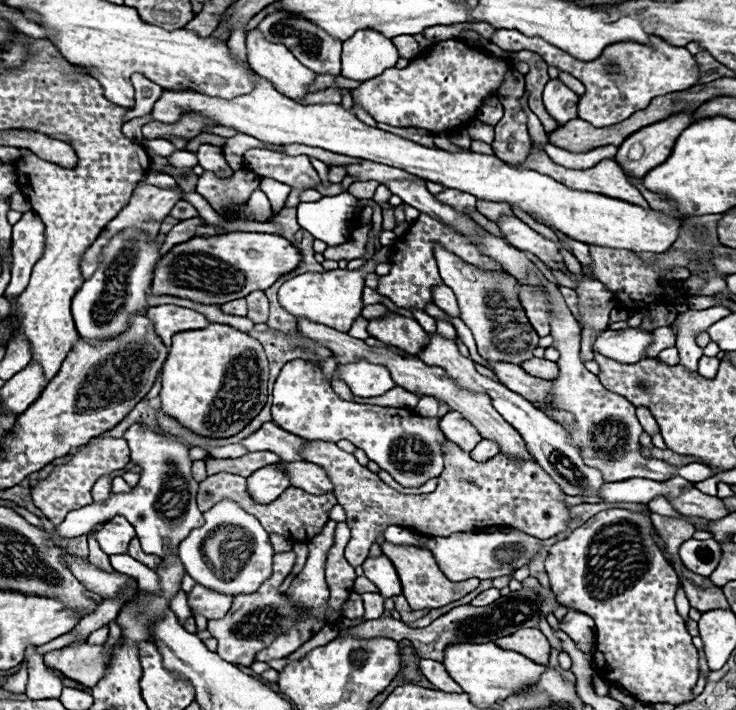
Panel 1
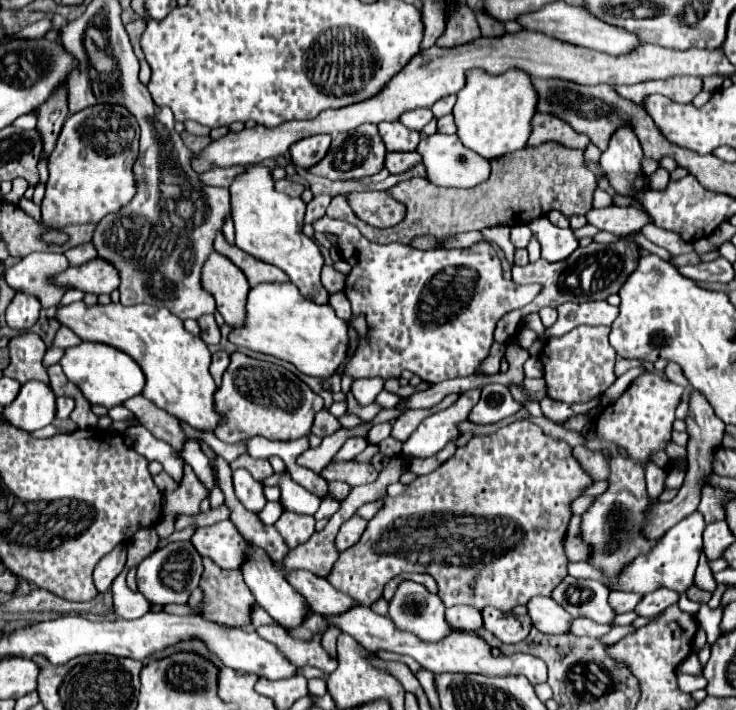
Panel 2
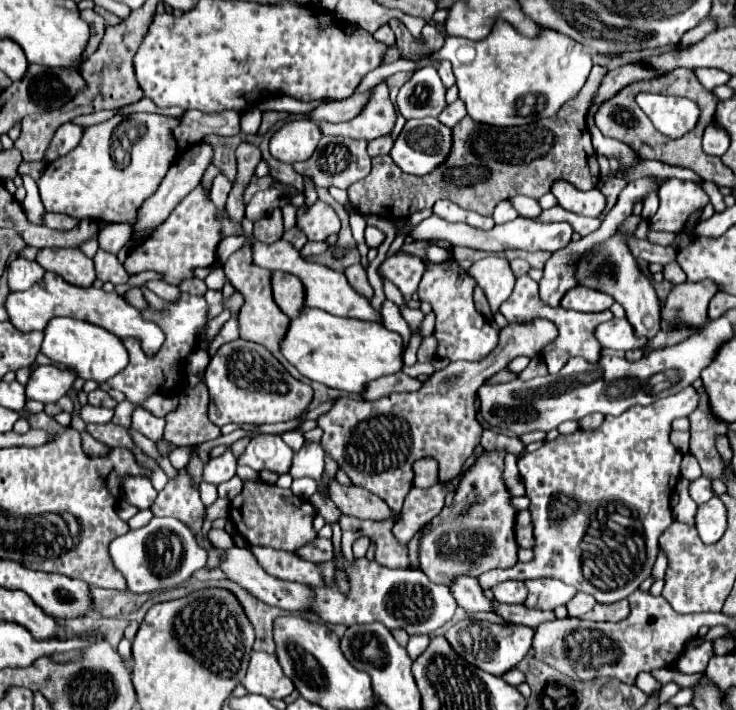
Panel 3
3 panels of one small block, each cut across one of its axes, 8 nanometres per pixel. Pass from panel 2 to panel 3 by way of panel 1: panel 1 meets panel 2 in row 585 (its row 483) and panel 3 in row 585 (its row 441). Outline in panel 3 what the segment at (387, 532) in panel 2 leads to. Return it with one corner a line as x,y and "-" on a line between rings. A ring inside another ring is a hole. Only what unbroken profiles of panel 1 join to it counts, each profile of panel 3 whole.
500,452
482,454
482,458
478,458
478,462
462,478
460,490
454,494
454,504
450,508
444,508
428,524
428,530
424,532
422,546
420,546
420,568
432,582
450,586
452,578
456,578
460,574
478,578
484,570
508,568
518,562
518,558
516,558
518,546
514,542
516,510
510,506
510,494
502,482
502,470
504,470
504,454
500,454
-
248,544
248,550
254,554
258,564
268,574
280,580
292,580
308,586
316,586
316,582
320,582
320,570
316,570
316,564
298,558
292,552
272,550
268,546
252,546
252,544

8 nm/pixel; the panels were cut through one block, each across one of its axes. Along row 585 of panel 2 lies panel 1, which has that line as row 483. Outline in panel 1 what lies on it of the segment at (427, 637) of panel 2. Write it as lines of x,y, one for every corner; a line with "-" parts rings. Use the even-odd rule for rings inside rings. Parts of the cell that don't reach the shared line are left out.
300,358
290,360
282,368
272,396
272,420
280,428
306,440
350,440
356,448
364,450
366,456
380,468
388,470
392,478
402,486
420,486
428,478
436,478
442,472
444,434
438,430
438,418
450,410
446,404
440,404
436,418
424,418
406,408
346,402
324,380
322,368
314,368

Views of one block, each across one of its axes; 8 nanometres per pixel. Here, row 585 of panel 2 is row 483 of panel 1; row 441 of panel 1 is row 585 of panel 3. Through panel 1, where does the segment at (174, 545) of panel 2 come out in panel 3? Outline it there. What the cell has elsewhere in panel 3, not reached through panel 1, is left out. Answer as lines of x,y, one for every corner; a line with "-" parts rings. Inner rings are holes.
152,518
146,526
114,538
108,550
114,566
124,574
128,590
136,594
180,586
196,570
206,566
208,558
208,552
196,546
188,526
176,518

